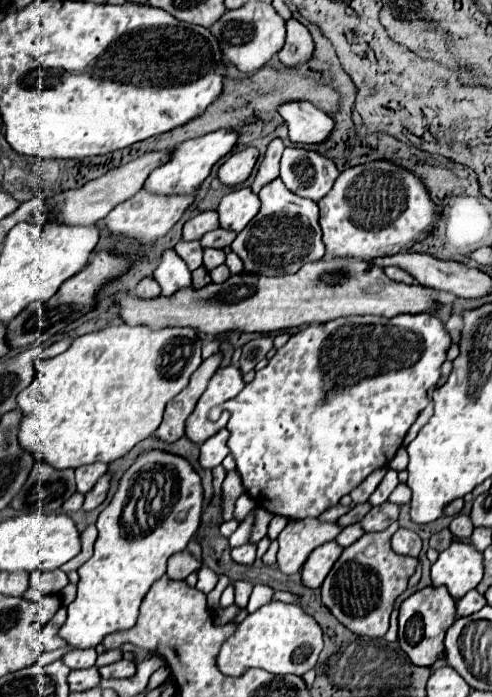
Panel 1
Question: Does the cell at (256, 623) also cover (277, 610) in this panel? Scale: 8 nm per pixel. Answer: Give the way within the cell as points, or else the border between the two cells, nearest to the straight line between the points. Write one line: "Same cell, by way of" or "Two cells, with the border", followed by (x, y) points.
Same cell, by way of (268, 622)

